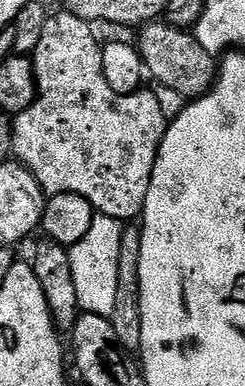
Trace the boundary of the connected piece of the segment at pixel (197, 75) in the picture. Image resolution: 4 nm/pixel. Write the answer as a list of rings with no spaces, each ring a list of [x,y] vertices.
[[[156,21],[142,24],[137,34],[139,55],[143,59],[146,74],[154,82],[167,85],[174,92],[183,95],[187,101],[198,99],[200,95],[206,95],[210,91],[217,74],[217,59],[201,49],[190,30],[174,27],[166,21]]]

